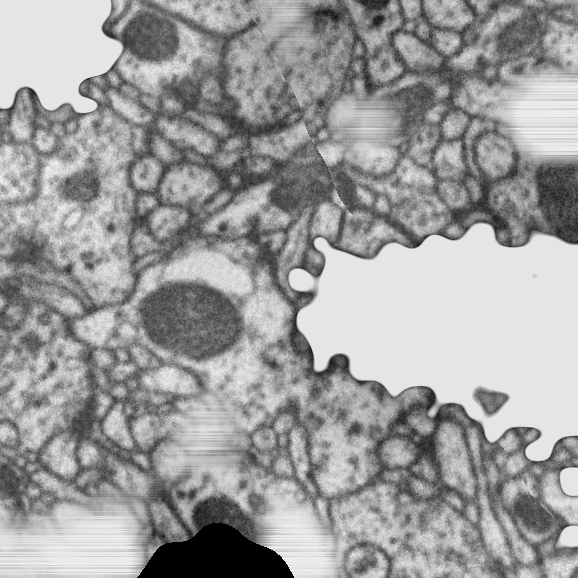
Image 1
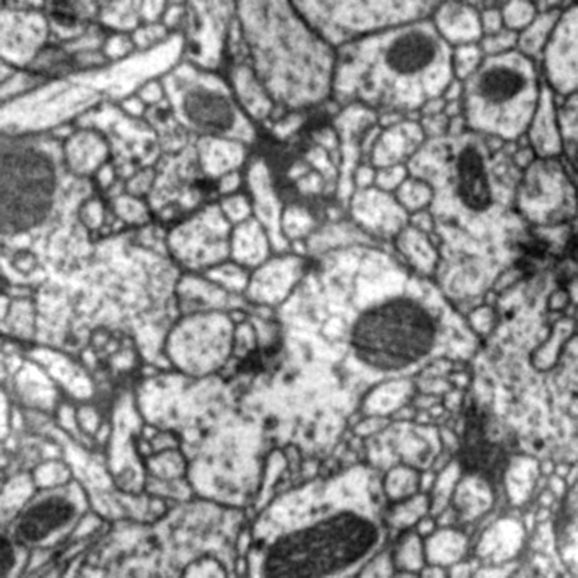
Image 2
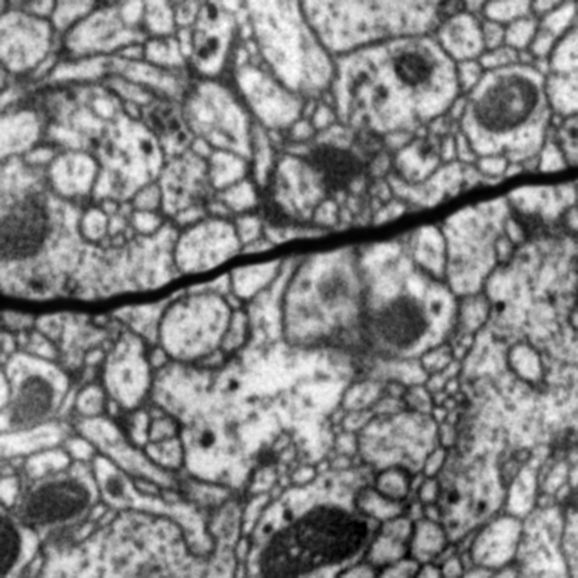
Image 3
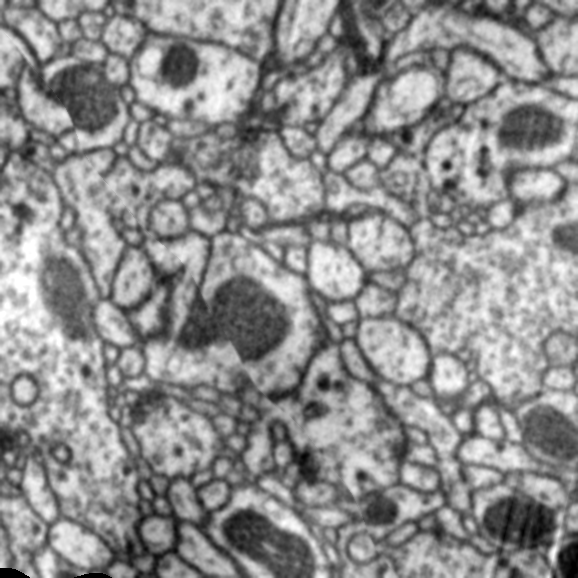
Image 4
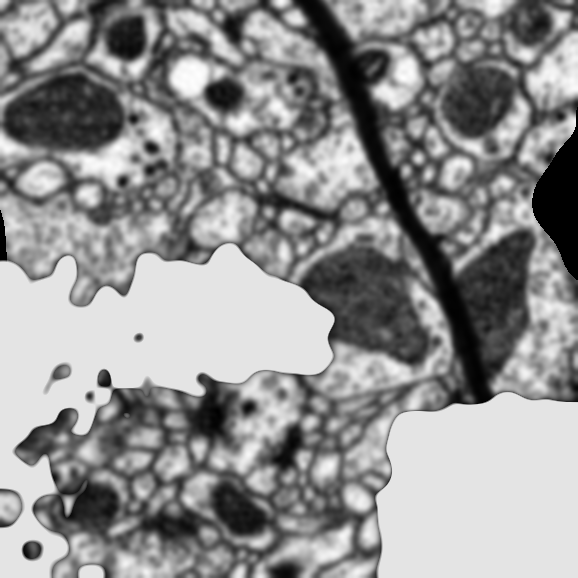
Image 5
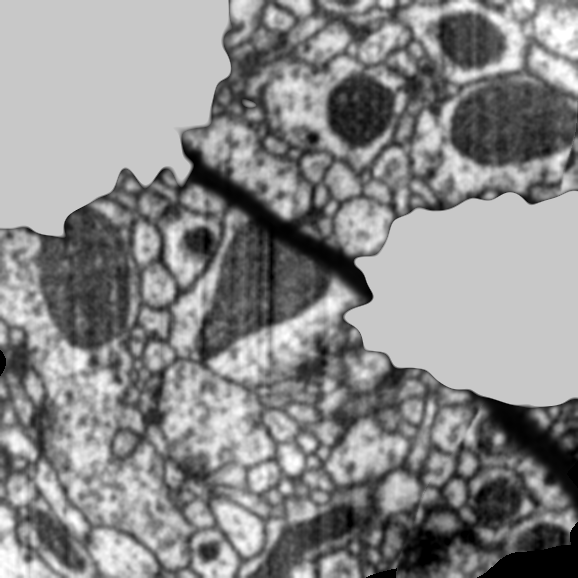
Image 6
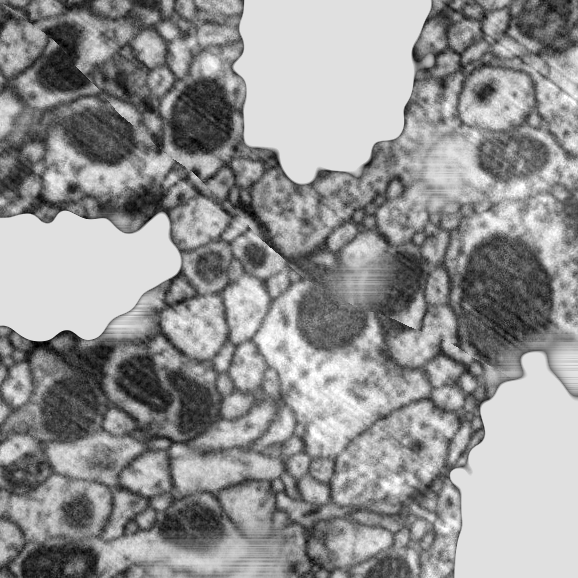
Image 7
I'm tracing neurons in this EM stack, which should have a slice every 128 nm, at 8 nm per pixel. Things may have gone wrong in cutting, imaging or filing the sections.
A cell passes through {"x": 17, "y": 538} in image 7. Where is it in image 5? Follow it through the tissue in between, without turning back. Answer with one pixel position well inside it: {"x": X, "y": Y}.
{"x": 10, "y": 506}

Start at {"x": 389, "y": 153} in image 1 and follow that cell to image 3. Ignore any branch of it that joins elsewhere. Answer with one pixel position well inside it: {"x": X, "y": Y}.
{"x": 225, "y": 169}

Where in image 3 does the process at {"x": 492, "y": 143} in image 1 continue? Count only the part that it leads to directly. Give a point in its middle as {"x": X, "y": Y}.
{"x": 72, "y": 176}

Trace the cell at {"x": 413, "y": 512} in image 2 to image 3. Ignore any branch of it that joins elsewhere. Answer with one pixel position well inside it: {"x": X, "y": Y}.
{"x": 372, "y": 503}

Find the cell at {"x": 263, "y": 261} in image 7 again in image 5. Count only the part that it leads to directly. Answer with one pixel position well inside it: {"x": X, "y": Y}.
{"x": 294, "y": 222}

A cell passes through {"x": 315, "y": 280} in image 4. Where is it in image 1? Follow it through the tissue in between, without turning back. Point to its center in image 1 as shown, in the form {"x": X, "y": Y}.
{"x": 325, "y": 225}

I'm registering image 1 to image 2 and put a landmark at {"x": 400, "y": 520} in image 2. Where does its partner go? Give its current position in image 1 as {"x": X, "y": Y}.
{"x": 169, "y": 507}

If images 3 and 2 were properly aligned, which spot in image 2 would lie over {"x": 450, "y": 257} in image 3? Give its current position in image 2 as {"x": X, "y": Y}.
{"x": 453, "y": 275}

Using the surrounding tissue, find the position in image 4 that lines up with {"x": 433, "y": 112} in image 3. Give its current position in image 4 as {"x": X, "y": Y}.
{"x": 155, "y": 106}

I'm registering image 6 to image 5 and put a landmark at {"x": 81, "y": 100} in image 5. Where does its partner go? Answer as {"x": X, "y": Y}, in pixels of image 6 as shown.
{"x": 503, "y": 105}

